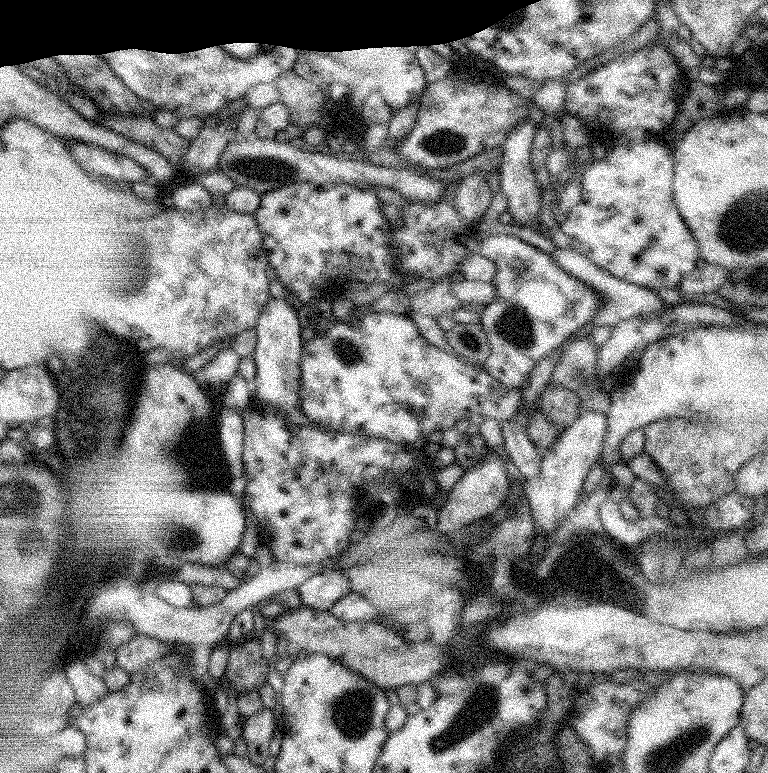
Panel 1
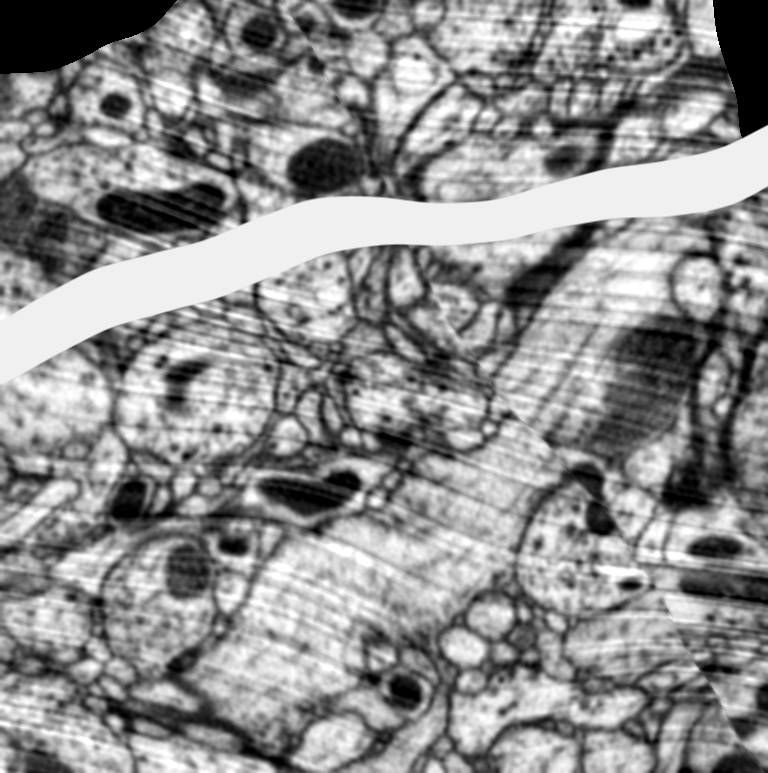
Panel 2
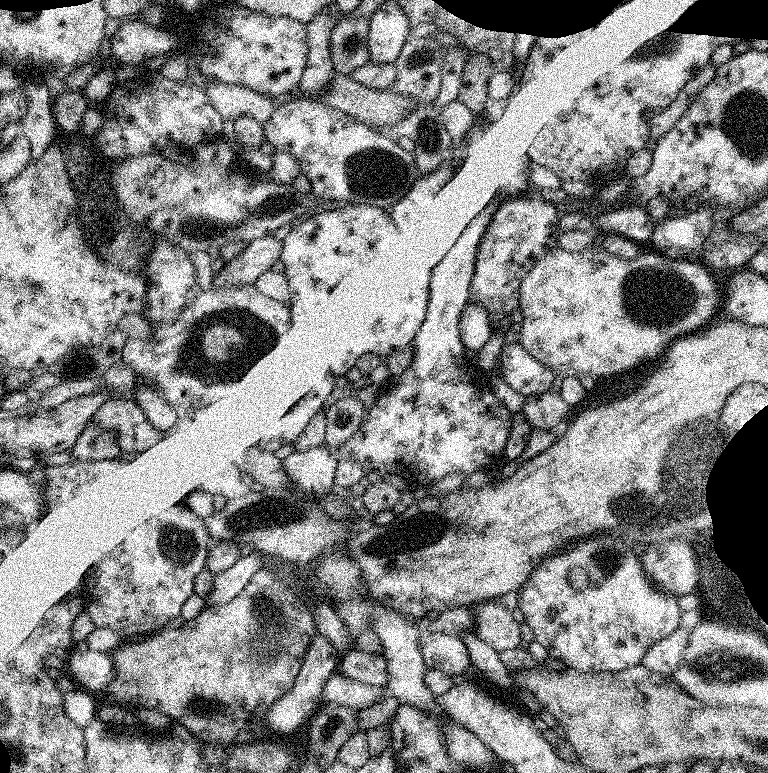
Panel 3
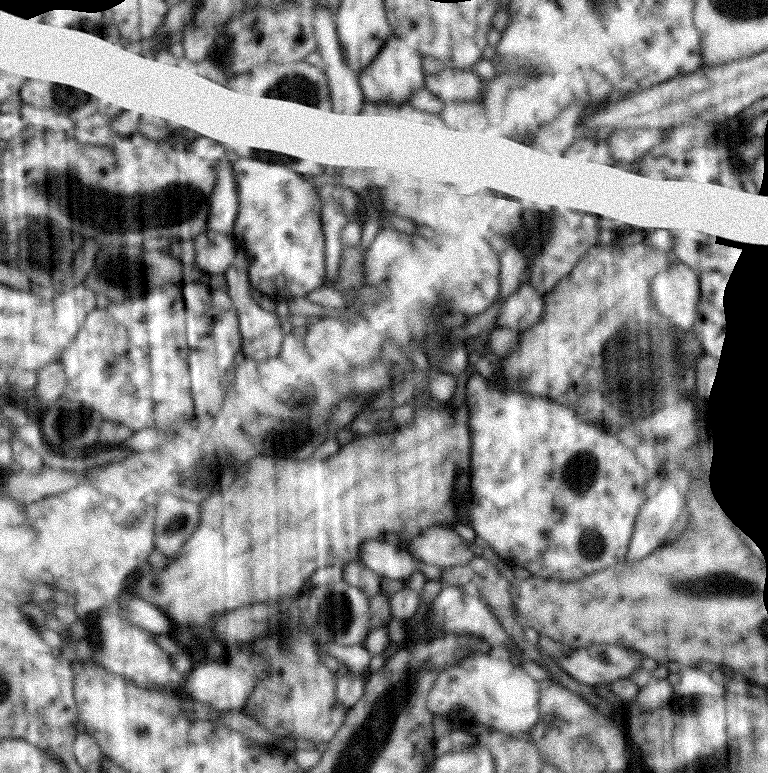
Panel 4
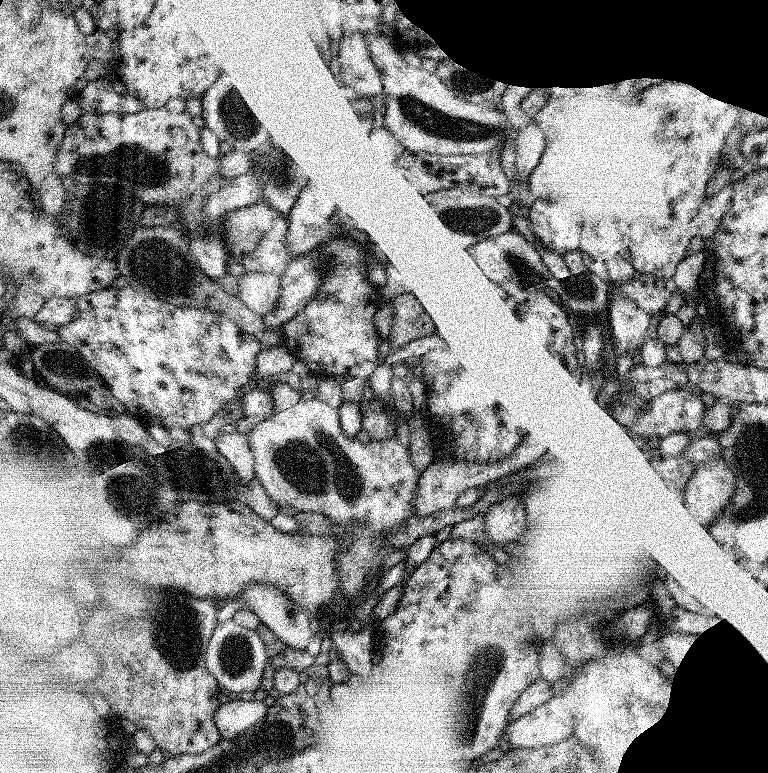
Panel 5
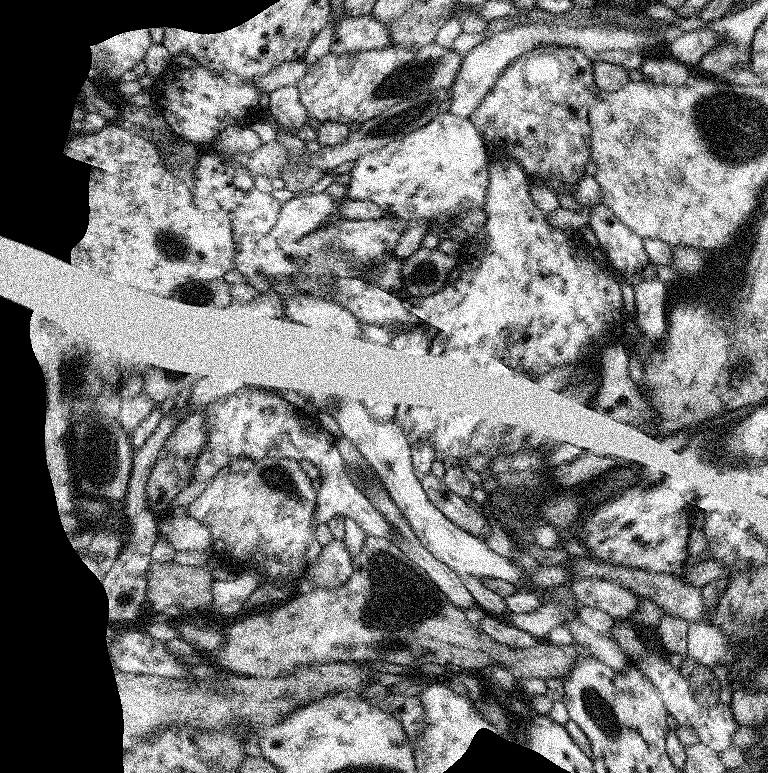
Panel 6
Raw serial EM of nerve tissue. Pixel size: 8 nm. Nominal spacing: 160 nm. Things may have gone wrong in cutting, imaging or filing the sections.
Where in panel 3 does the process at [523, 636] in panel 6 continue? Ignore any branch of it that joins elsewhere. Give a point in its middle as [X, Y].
[335, 725]

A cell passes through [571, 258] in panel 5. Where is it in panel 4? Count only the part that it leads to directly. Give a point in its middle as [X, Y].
[452, 85]

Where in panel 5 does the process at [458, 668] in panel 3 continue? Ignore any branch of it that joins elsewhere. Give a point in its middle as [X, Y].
[289, 623]

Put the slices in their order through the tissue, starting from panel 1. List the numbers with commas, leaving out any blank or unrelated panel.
1, 6, 3, 2, 4, 5

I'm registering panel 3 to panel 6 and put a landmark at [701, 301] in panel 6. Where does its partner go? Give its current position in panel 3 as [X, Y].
[598, 438]

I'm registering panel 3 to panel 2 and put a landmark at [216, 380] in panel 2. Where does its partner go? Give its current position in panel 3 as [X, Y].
[226, 348]

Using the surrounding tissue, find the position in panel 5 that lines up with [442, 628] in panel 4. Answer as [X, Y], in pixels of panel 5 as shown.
[306, 716]

